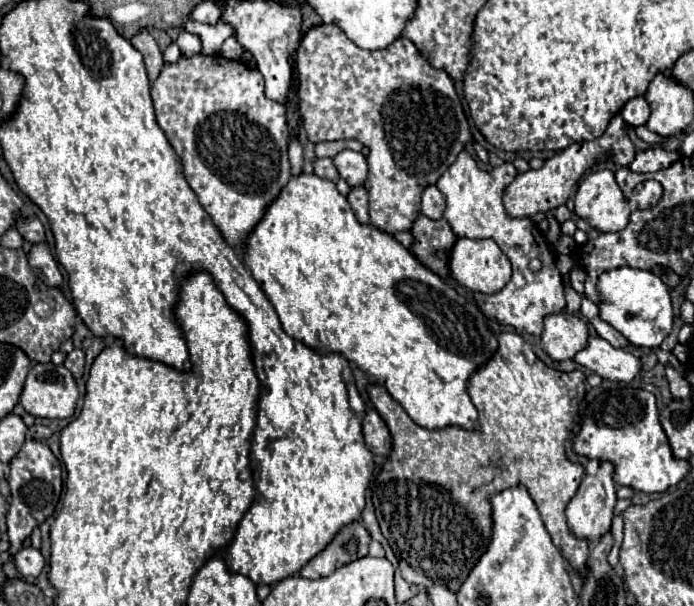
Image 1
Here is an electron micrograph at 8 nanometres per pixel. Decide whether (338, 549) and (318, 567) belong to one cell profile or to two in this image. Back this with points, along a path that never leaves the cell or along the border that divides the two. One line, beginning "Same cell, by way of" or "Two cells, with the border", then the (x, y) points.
Same cell, by way of (326, 561)

